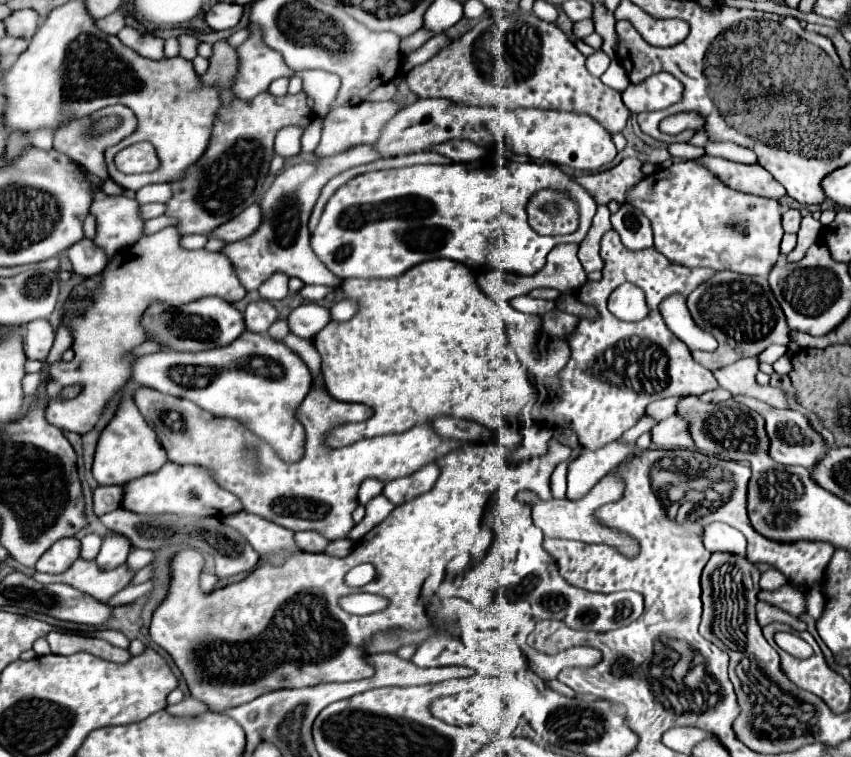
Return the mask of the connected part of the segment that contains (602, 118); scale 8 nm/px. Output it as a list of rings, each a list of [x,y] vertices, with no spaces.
[[[496,13],[426,63],[414,67],[406,75],[406,83],[420,99],[444,97],[460,105],[476,107],[534,107],[586,113],[610,135],[616,135],[626,127],[632,113],[622,103],[620,91],[592,77],[584,61],[586,57],[554,23],[546,23],[534,13]]]

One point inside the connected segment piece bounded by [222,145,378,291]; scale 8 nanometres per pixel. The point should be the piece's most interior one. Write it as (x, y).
(282, 243)

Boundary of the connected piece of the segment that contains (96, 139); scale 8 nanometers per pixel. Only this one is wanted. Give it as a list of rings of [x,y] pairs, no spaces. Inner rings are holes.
[[[122,105],[104,107],[104,109],[100,109],[100,111],[92,113],[92,115],[88,115],[86,119],[84,119],[84,117],[82,117],[82,119],[72,119],[72,121],[68,121],[64,127],[60,127],[58,133],[56,133],[56,137],[54,137],[54,147],[56,147],[60,153],[64,153],[64,155],[68,155],[70,159],[74,159],[78,165],[82,165],[88,173],[96,175],[100,181],[106,181],[106,179],[108,179],[108,171],[106,171],[106,163],[104,163],[104,151],[106,151],[106,147],[116,145],[116,143],[120,143],[124,137],[132,135],[132,133],[136,131],[136,125],[138,125],[136,115],[134,115],[128,107],[122,107]],[[106,115],[120,115],[120,117],[122,117],[122,127],[120,127],[120,129],[114,129],[114,131],[110,131],[110,133],[106,133],[106,135],[86,136],[91,133],[91,126],[94,124],[94,121],[100,119],[100,117],[106,117]]]

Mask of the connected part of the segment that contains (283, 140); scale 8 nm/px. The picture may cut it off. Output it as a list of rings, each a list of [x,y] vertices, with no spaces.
[[[284,127],[274,141],[274,151],[280,157],[294,157],[300,153],[300,137],[302,129],[300,127]]]

